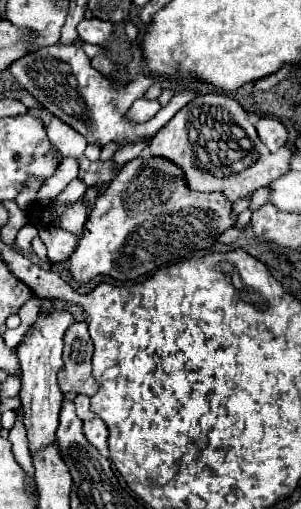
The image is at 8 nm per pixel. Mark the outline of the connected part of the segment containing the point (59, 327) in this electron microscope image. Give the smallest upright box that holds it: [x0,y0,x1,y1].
[17,309,73,453]

